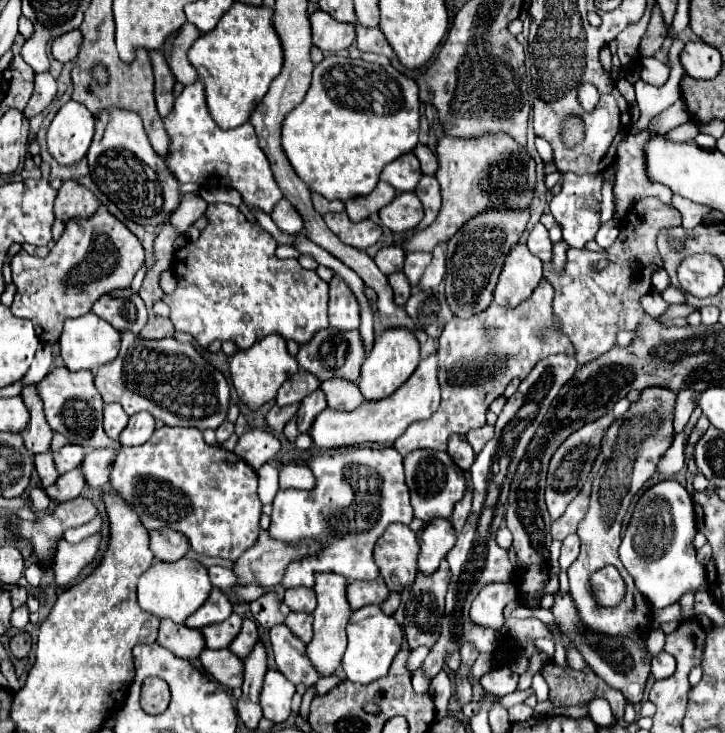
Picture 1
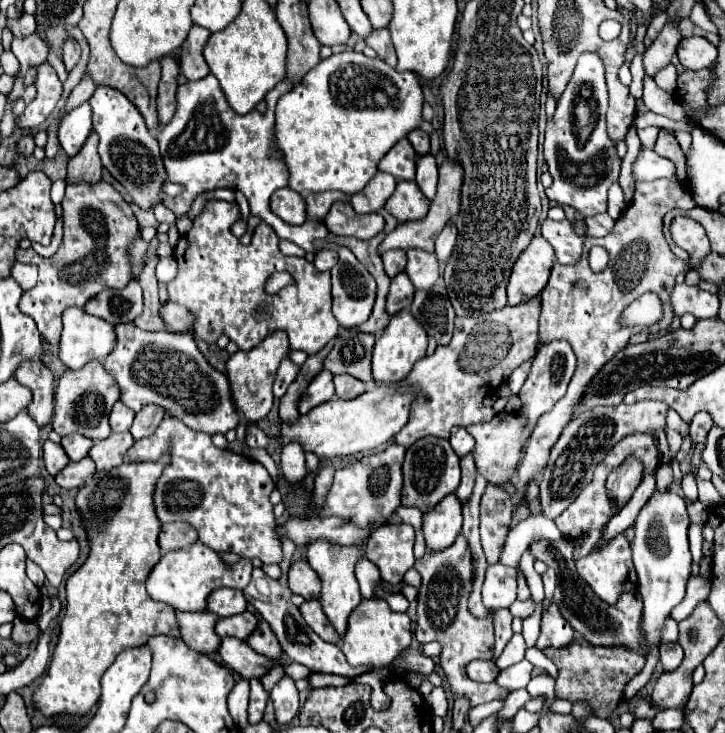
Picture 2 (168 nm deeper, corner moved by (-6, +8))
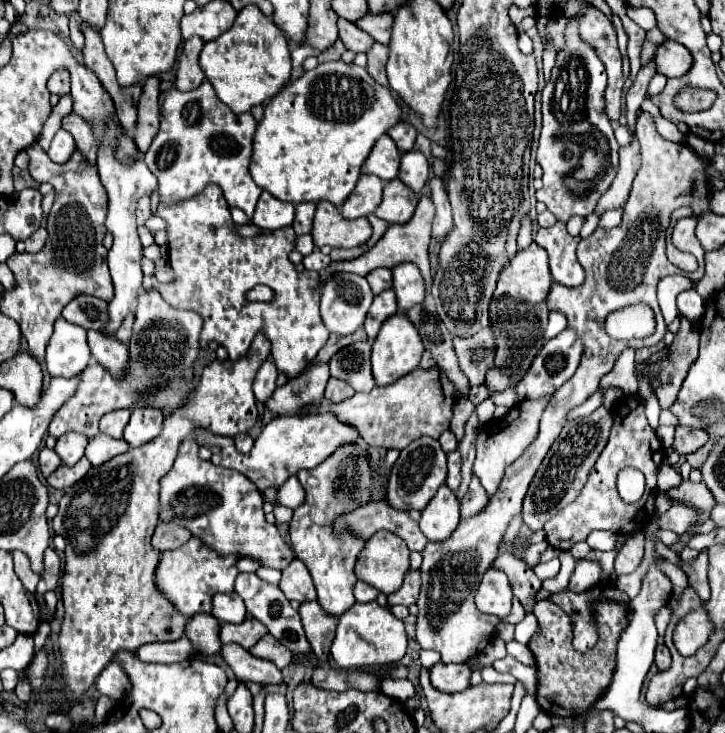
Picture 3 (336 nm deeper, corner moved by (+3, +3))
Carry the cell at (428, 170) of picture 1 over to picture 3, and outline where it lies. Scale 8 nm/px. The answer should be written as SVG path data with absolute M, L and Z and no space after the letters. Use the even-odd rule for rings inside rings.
M398 122L396 126L392 126L388 130L388 136L396 142L400 152L408 152L414 148L414 140L416 140L416 128L408 122Z

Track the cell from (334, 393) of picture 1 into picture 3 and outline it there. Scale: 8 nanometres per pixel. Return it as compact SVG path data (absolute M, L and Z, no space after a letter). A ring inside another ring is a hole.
M330 378L328 380L328 386L326 386L326 392L324 392L324 398L330 400L330 402L342 402L346 398L354 396L354 388L338 378Z

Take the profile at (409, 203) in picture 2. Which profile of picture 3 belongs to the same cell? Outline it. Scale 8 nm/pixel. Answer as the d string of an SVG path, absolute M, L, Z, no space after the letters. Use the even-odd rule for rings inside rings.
M394 178L384 184L384 198L376 210L376 216L390 224L402 224L412 218L416 204L418 194L412 192L406 184L402 184L402 180Z

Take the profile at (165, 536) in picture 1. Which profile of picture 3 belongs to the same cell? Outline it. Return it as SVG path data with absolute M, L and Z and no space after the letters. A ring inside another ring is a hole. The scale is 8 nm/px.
M160 522L156 526L156 532L152 536L152 546L160 552L166 552L166 550L174 550L174 548L180 548L180 544L188 542L190 540L190 532L174 522Z

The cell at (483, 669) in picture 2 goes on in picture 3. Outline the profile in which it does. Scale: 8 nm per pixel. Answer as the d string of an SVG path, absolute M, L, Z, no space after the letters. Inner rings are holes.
M436 662L430 668L430 682L440 692L462 692L470 686L468 678L470 678L470 668L466 668L466 664Z

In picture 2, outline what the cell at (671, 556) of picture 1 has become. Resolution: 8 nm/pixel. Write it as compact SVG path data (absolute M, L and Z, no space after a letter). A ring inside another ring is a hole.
M655 491L643 505L635 519L635 537L631 543L633 563L639 581L639 593L643 597L643 631L647 631L647 651L653 643L659 643L659 629L665 617L685 597L685 585L691 577L691 551L689 551L689 513L687 503L677 493Z

